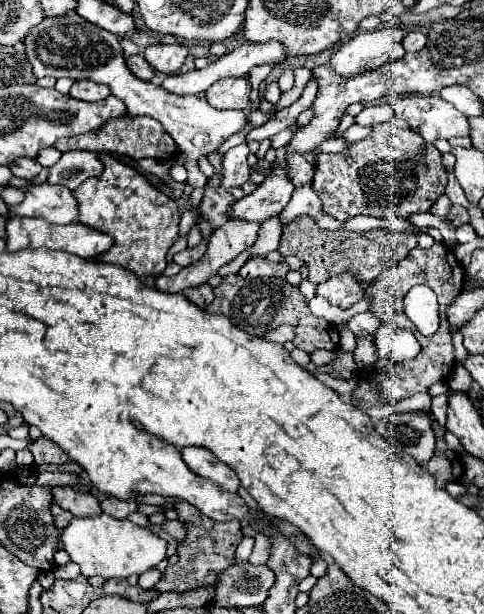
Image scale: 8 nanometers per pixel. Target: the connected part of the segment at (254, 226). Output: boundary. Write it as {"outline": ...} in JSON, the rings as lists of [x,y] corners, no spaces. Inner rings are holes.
{"outline":[[[229,219],[223,227],[219,227],[219,229],[213,231],[213,235],[211,235],[211,239],[209,239],[209,245],[207,245],[207,251],[205,251],[205,255],[199,259],[199,263],[193,263],[191,267],[181,269],[181,273],[177,273],[175,277],[159,275],[157,281],[155,281],[155,287],[157,287],[159,291],[165,291],[165,293],[179,293],[179,291],[183,291],[183,289],[187,289],[187,287],[197,287],[197,285],[205,283],[205,281],[207,281],[211,275],[215,275],[223,265],[231,263],[243,249],[247,249],[249,245],[253,245],[255,239],[257,239],[257,235],[259,235],[259,229],[261,229],[259,223],[251,223],[251,221],[245,223],[243,219]]]}

